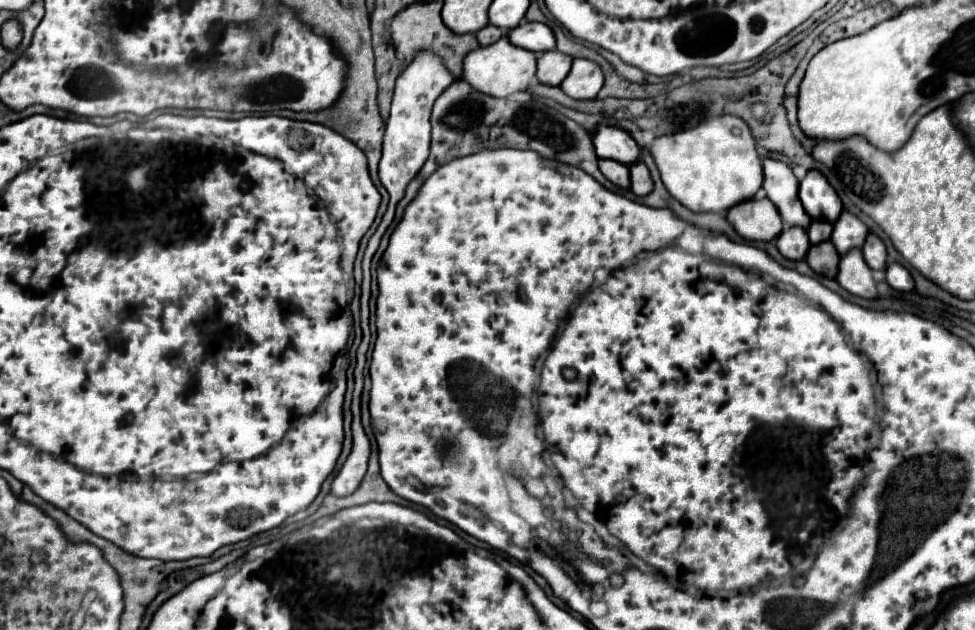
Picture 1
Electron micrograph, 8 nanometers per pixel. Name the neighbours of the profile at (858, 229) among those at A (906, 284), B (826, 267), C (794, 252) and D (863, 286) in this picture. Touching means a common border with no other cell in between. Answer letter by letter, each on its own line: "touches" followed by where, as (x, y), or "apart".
A: apart
B: touches (835, 248)
C: apart
D: touches (850, 250)

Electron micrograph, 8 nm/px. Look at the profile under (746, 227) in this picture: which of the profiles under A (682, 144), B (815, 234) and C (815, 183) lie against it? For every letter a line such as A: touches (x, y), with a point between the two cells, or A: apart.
A: touches (740, 203)
B: apart
C: apart

